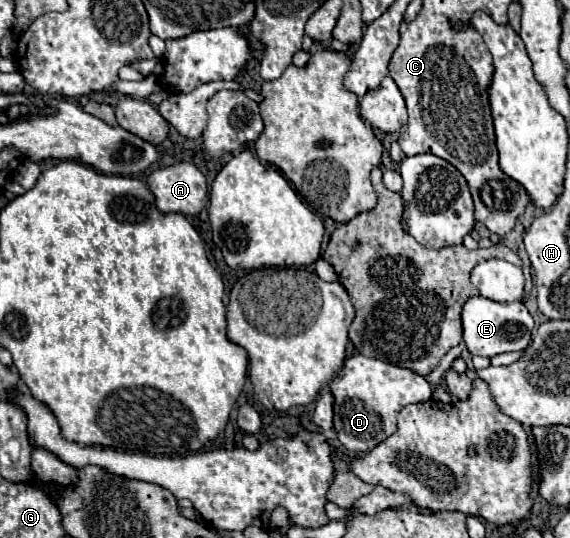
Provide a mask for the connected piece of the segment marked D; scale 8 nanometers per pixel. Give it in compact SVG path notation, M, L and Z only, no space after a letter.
M353 355L345 361L341 373L331 383L331 391L335 395L337 439L353 455L371 451L393 435L397 431L397 413L405 405L431 399L431 385L423 375L365 355Z

